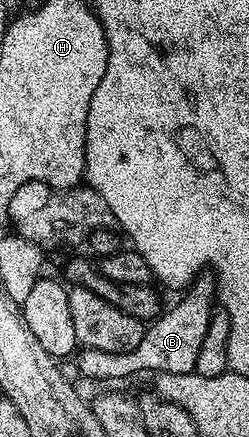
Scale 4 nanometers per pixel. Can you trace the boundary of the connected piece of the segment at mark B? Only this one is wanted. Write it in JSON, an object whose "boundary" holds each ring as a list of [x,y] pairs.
{"boundary":[[[199,276],[190,283],[183,294],[186,295],[171,310],[170,307],[163,309],[162,313],[146,326],[144,336],[134,350],[100,352],[79,349],[76,354],[79,372],[86,378],[126,378],[129,374],[140,373],[141,370],[160,374],[194,373],[196,355],[200,353],[200,344],[204,340],[205,333],[208,332],[208,320],[216,306],[215,279],[210,276]]]}

